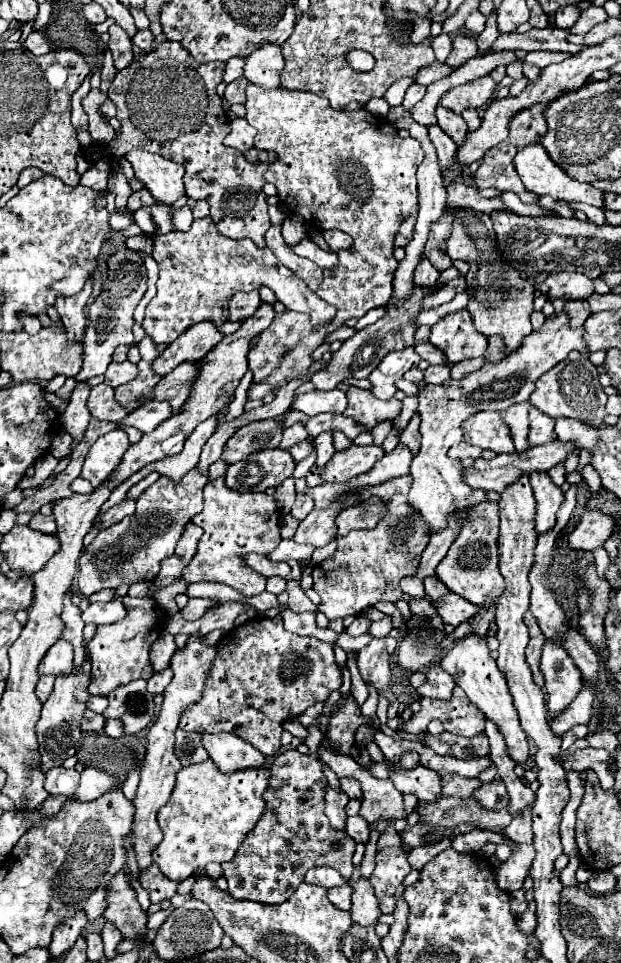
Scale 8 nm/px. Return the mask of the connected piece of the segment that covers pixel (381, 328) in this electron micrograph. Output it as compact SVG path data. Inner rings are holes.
M415 287L415 295L411 295L411 299L407 301L397 301L395 305L387 307L387 315L383 319L379 319L373 325L367 325L365 329L357 331L353 337L349 337L347 341L343 341L341 349L333 353L331 361L315 371L311 375L311 383L315 385L315 389L333 389L337 387L343 379L355 377L355 379L367 379L367 375L381 363L381 359L391 353L391 351L399 351L405 349L409 345L413 345L413 333L415 333L415 325L413 319L415 315L421 311L421 301L423 301L423 291L419 291L419 287Z

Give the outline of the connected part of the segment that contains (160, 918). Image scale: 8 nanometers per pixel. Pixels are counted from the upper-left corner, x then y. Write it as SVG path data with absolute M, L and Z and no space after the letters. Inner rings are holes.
M169 907L169 909L161 909L161 911L157 911L157 913L149 913L147 915L147 931L151 931L151 929L159 929L161 927L161 923L167 919L167 915L173 911L173 907Z

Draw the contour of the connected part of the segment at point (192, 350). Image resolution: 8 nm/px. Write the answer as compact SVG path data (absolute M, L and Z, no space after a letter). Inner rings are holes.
M199 323L191 329L187 329L175 343L171 343L159 359L155 359L153 367L159 375L167 375L173 367L177 367L183 361L195 361L201 359L209 349L213 349L223 339L223 333L215 323Z

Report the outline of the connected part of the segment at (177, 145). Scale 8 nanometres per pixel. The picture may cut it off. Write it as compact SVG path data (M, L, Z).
M165 41L155 47L151 53L145 53L143 59L133 61L125 71L119 71L115 81L111 83L109 97L117 107L117 119L121 129L107 149L111 157L125 157L127 151L143 149L151 153L159 153L165 159L171 159L185 167L185 191L187 197L199 201L205 199L211 205L211 219L217 223L219 233L229 239L253 239L257 247L265 247L265 231L269 229L269 215L267 215L267 195L263 193L263 173L267 165L253 165L249 163L243 153L225 147L223 140L229 133L229 118L221 109L221 101L217 95L217 85L223 81L225 63L223 61L209 61L197 63L191 55L175 41Z

